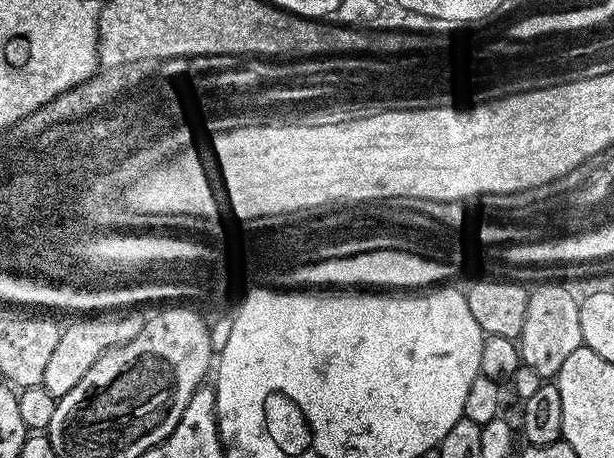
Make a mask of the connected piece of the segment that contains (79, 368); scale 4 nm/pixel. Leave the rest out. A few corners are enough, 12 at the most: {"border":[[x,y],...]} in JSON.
{"border":[[145,316],[76,317],[58,337],[43,387],[61,399]]}

